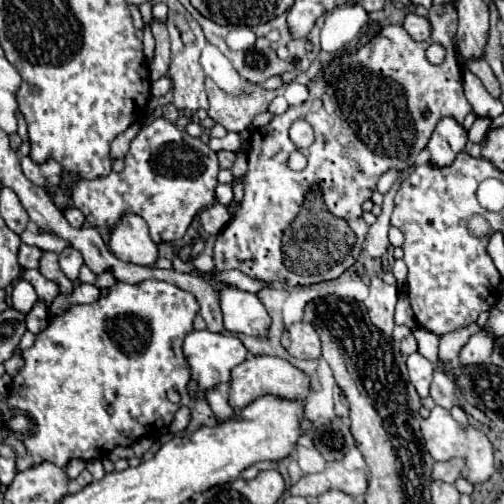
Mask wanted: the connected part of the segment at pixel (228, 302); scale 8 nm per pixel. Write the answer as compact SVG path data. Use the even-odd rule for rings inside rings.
M229 286L219 290L219 302L225 330L251 336L263 336L267 332L269 314L265 312L265 306L257 294Z

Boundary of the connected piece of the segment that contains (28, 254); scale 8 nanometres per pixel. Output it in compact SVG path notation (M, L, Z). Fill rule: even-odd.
M21 244L21 248L19 248L19 264L21 264L21 268L37 268L39 258L41 258L39 248L29 246L29 244Z

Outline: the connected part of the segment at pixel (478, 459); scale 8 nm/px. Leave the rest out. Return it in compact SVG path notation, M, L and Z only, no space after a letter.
M435 406L431 410L431 416L427 420L421 422L421 432L423 432L423 440L425 440L425 448L429 450L429 454L433 456L433 460L449 460L453 456L461 456L465 458L465 468L461 472L463 478L467 478L471 484L483 482L493 474L493 448L491 442L487 440L487 436L483 434L483 438L477 438L477 430L475 428L461 428L451 412L447 408Z

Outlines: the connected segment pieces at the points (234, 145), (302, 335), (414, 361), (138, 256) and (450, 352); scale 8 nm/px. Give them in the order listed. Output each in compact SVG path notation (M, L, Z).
M229 132L225 138L211 138L211 142L209 142L209 146L215 150L215 152L219 152L219 150L231 150L231 152L237 152L241 146L243 146L243 138L241 138L241 134L237 134L237 132Z
M297 322L297 324L291 324L287 332L291 340L289 354L293 358L319 358L321 356L321 342L313 326L305 322Z
M413 352L407 356L407 368L409 368L411 384L417 388L419 396L421 398L429 396L429 384L433 378L433 364L427 358L423 358L419 352Z
M123 214L111 228L111 252L125 262L151 266L157 260L157 244L151 240L145 220L137 214Z
M471 324L469 328L459 328L453 332L447 332L441 336L441 344L439 344L439 360L449 360L449 362L457 362L457 356L461 352L461 348L465 346L465 342L469 340L469 336L473 332L481 330L479 326Z

